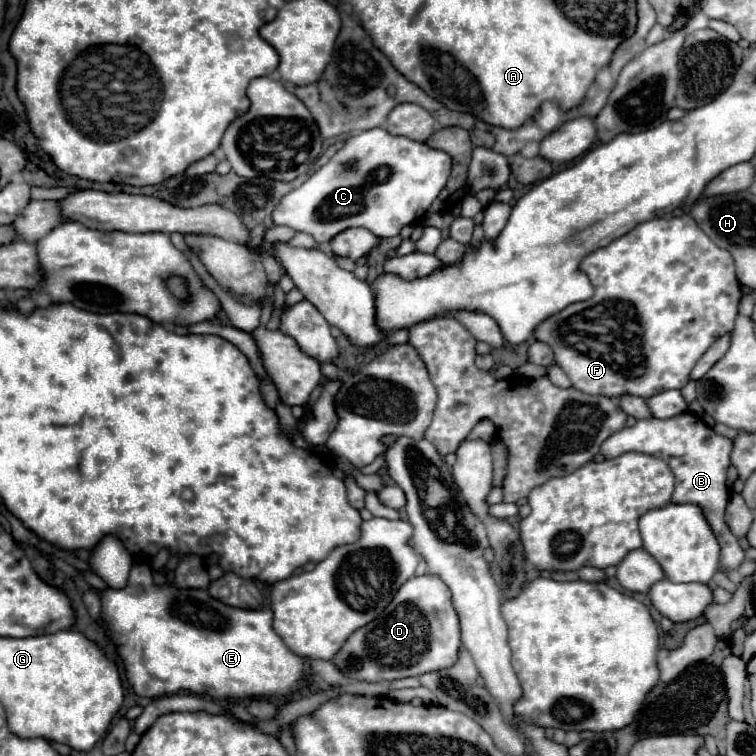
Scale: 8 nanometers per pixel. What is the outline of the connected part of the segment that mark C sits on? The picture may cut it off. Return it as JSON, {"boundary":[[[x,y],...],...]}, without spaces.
{"boundary":[[[384,128],[364,130],[350,136],[320,170],[316,170],[300,188],[286,194],[274,208],[272,218],[278,226],[288,226],[296,232],[310,234],[316,240],[316,246],[328,244],[336,234],[348,228],[366,228],[380,238],[398,236],[406,224],[418,224],[424,220],[430,204],[446,186],[450,170],[452,158],[442,150],[434,150],[428,144],[410,140],[406,136],[394,136]]]}

